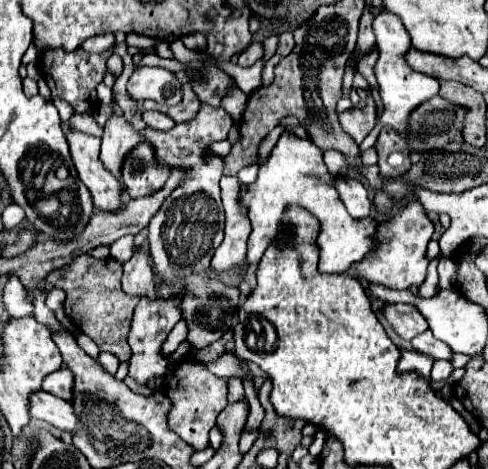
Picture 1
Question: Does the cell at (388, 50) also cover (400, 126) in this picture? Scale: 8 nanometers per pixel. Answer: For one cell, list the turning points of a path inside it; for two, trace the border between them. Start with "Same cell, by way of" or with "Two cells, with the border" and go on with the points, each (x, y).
Same cell, by way of (393, 88)

